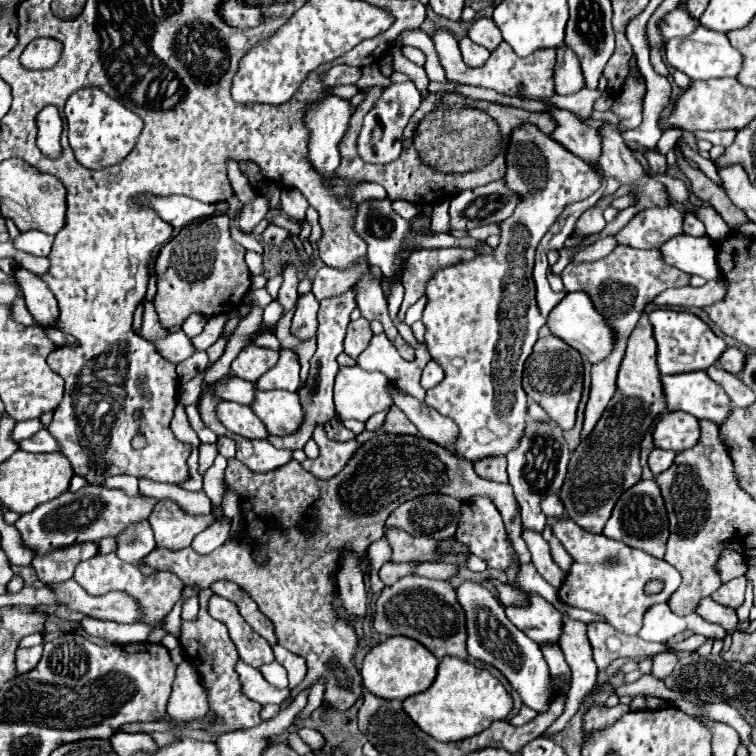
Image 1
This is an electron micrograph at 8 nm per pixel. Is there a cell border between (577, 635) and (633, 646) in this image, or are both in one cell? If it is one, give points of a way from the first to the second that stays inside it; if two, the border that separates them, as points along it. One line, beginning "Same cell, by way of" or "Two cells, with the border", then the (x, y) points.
Two cells, with the border (588, 623), (588, 640), (591, 644), (591, 651), (593, 651), (594, 662), (600, 669)

